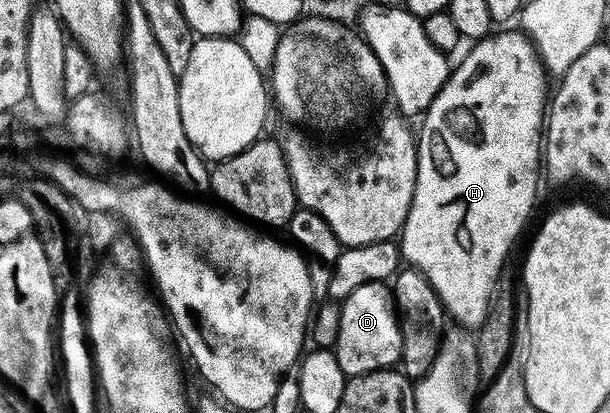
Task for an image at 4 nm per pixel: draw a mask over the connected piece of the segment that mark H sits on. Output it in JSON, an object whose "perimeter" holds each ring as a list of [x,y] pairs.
{"perimeter":[[[499,30],[490,36],[484,36],[482,40],[474,41],[470,45],[471,53],[464,58],[460,64],[456,63],[451,69],[451,76],[445,82],[445,86],[437,94],[437,98],[433,98],[433,102],[427,107],[427,111],[423,113],[421,117],[421,123],[423,123],[423,129],[418,129],[417,132],[417,151],[419,154],[419,161],[417,162],[417,178],[415,179],[415,193],[413,194],[413,202],[409,206],[409,214],[405,218],[403,223],[403,231],[398,237],[397,243],[402,256],[402,259],[406,261],[410,267],[417,269],[421,274],[425,274],[425,278],[429,278],[429,282],[433,286],[433,290],[437,290],[437,294],[441,298],[446,315],[451,316],[456,325],[460,325],[468,330],[478,329],[479,325],[483,323],[483,319],[487,317],[487,310],[493,303],[493,297],[496,295],[497,289],[495,289],[495,283],[499,280],[499,271],[503,268],[503,263],[507,260],[507,255],[511,252],[511,247],[515,244],[515,239],[523,232],[523,227],[527,224],[527,219],[531,216],[531,211],[535,208],[535,195],[539,192],[539,176],[541,180],[541,161],[545,156],[545,113],[549,108],[549,88],[547,92],[547,79],[549,79],[549,73],[543,66],[543,61],[539,59],[539,52],[535,48],[535,45],[531,43],[531,39],[527,37],[522,31],[516,30],[516,32],[503,32],[507,30]]]}

